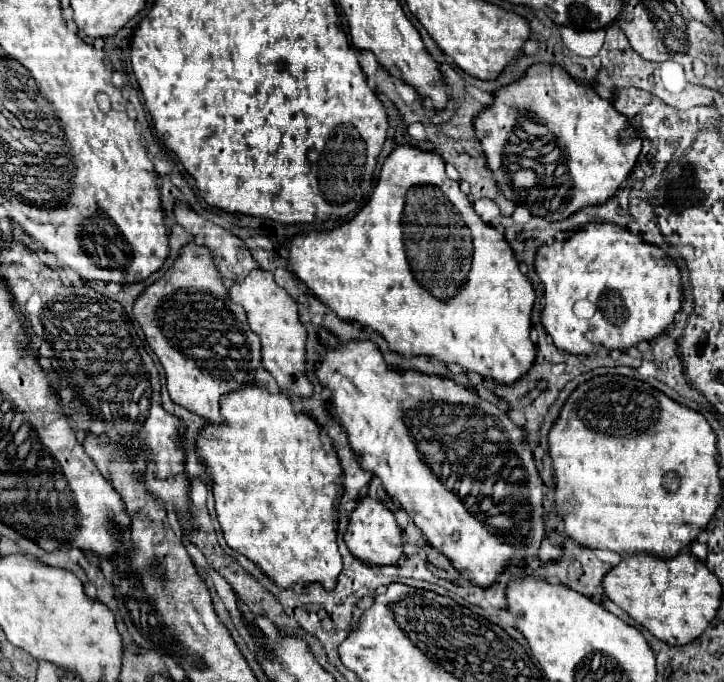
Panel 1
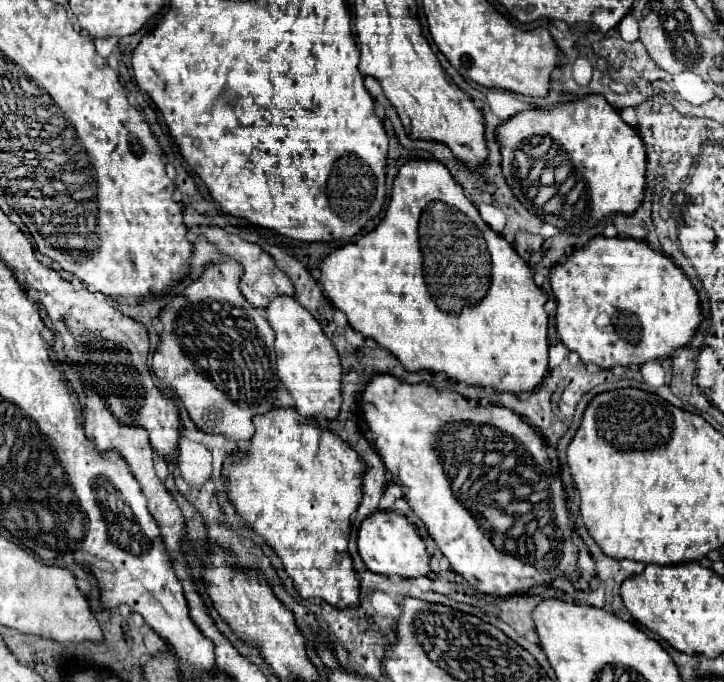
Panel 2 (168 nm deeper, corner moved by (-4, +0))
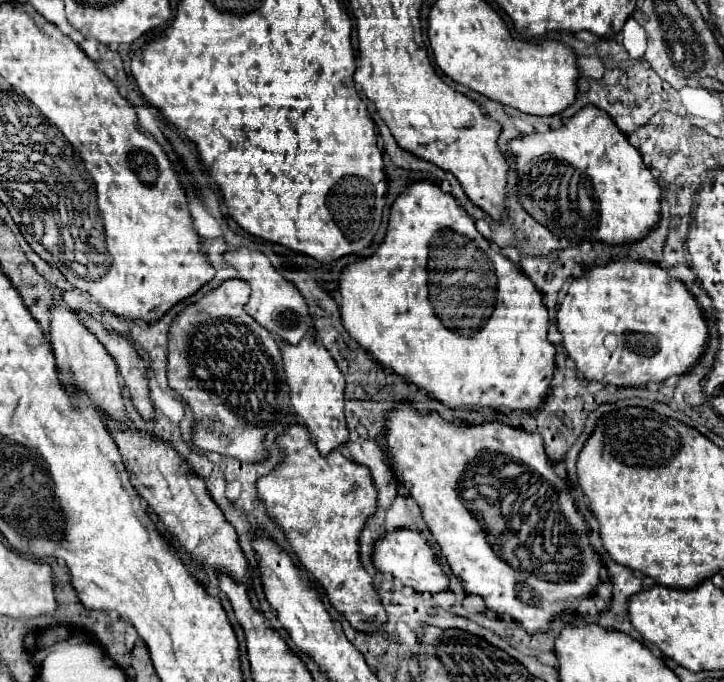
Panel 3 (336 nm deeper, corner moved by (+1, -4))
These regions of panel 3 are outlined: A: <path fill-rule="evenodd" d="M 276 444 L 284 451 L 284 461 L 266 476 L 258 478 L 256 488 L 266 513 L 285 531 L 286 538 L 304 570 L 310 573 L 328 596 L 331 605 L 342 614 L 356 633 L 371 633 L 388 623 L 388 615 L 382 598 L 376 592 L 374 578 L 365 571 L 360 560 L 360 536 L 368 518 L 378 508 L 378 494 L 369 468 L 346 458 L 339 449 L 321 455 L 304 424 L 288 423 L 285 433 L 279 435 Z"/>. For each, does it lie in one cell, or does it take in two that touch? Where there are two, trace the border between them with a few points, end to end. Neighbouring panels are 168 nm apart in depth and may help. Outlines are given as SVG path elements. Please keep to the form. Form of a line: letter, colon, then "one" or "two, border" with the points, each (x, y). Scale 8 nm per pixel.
A: one

